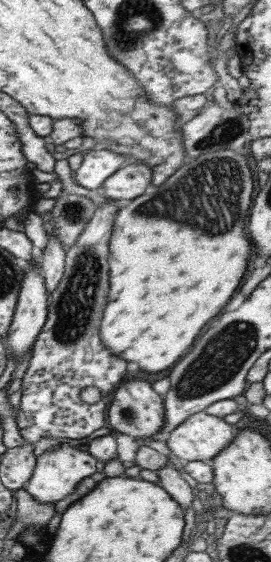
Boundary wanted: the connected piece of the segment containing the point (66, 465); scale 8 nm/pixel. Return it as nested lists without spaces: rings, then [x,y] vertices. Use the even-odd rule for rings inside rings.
[[[60,442],[52,448],[36,457],[35,470],[33,476],[29,478],[29,482],[23,488],[39,502],[43,504],[56,504],[59,500],[67,498],[71,492],[75,492],[75,488],[79,486],[79,482],[91,474],[97,472],[97,463],[91,453],[80,450],[78,443]]]

